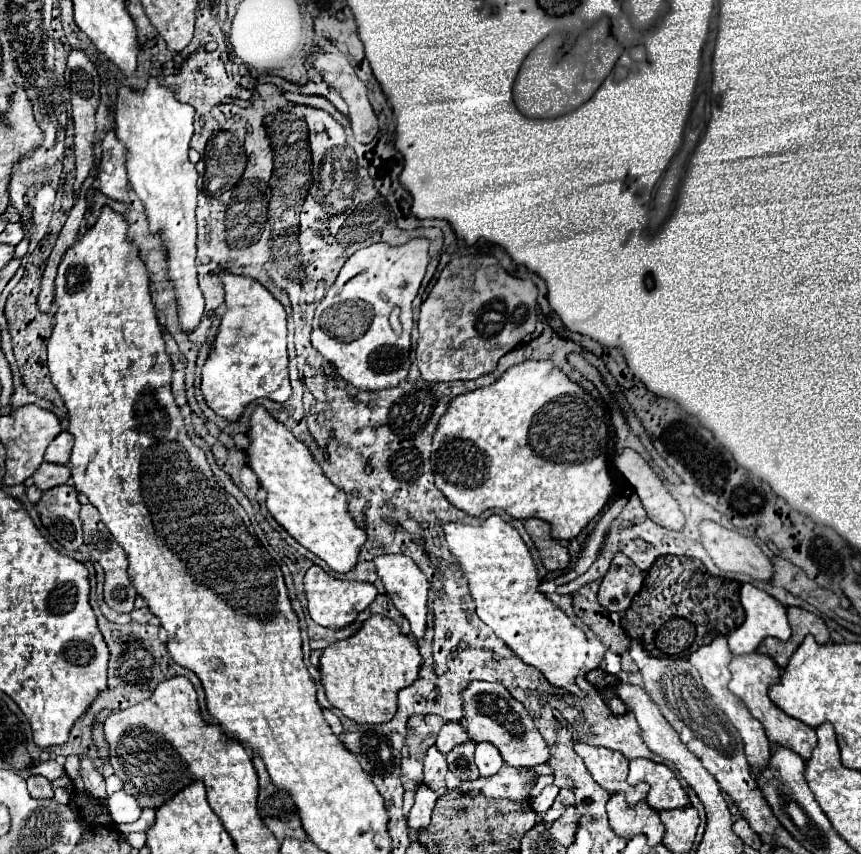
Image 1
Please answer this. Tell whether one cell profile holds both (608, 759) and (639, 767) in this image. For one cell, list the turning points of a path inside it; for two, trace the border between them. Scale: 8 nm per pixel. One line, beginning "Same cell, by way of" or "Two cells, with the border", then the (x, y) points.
Two cells, with the border (629, 760), (629, 774), (627, 781), (631, 785), (636, 785), (639, 783), (648, 783), (649, 792), (647, 793), (646, 799)

